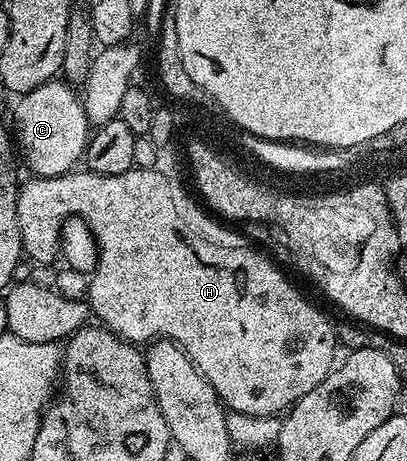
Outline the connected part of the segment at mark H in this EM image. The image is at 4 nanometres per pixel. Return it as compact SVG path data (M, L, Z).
M72 169L64 175L29 179L28 183L26 180L20 186L17 200L17 217L23 238L24 256L28 260L30 258L40 259L43 263L51 263L54 259L56 261L60 254L59 234L62 232L63 223L71 216L83 219L99 246L99 263L89 275L91 288L85 294L94 318L104 328L134 345L146 345L157 339L173 340L190 357L193 365L197 365L197 369L209 381L209 385L213 385L213 389L231 411L242 415L251 415L255 419L278 416L294 407L298 399L305 397L305 393L317 389L317 385L321 385L321 381L325 381L327 374L336 366L336 324L327 320L265 256L258 255L258 250L254 246L248 251L219 251L219 247L207 247L207 243L195 243L195 247L191 247L191 243L183 243L183 239L179 239L179 231L175 231L175 215L171 215L171 190L173 187L172 184L167 184L166 177L159 172L159 169L132 169L125 173L117 173L117 177L105 177L86 169Z

